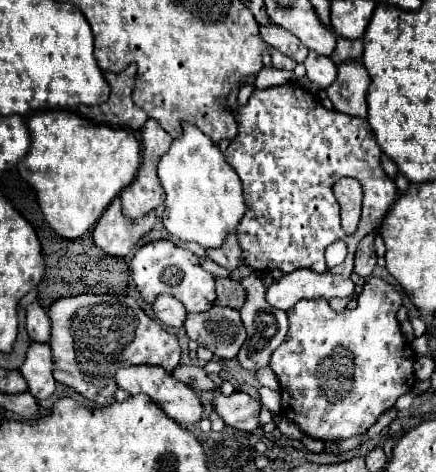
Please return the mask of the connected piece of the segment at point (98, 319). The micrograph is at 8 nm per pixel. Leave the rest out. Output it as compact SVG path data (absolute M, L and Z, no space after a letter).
M69 296L59 298L49 308L53 376L57 382L77 390L97 406L115 402L115 372L133 364L155 364L167 372L179 364L181 348L177 336L163 330L149 318L131 296Z

